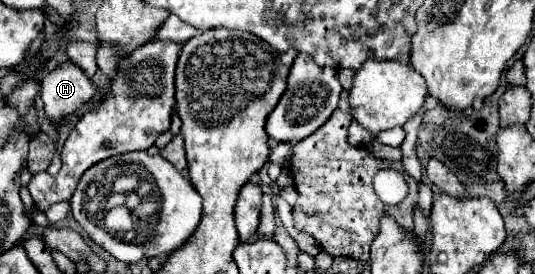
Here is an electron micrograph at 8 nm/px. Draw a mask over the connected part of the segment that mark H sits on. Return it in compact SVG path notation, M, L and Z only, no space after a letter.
M66 61L42 79L44 111L50 119L60 119L86 103L94 91L92 79L76 63Z

